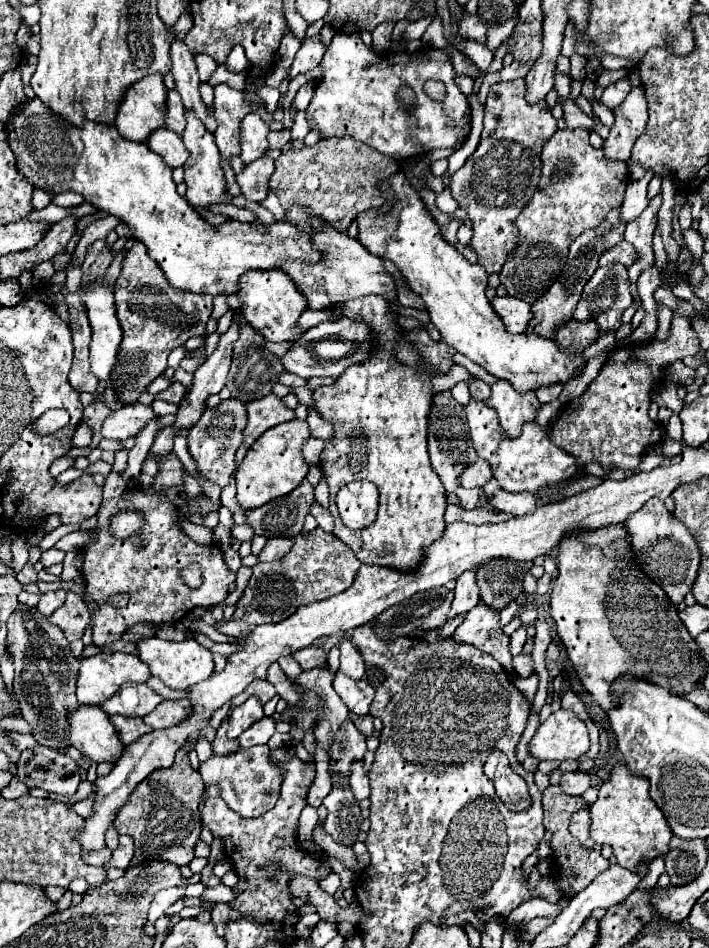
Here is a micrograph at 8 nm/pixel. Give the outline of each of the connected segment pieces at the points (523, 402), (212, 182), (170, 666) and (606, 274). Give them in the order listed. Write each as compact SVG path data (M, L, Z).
M499 380L491 386L491 398L485 404L497 410L499 424L509 438L521 436L523 424L535 422L535 412L541 408L535 392L517 394L505 380Z
M187 110L185 116L187 116L187 128L183 132L183 142L185 142L185 148L191 154L189 160L187 160L187 164L183 166L185 168L185 184L187 184L185 198L197 210L209 210L215 204L229 204L231 198L229 198L227 188L225 188L225 176L223 176L223 168L221 168L221 156L219 156L219 150L215 146L213 134L209 134L205 130L205 126L199 122L199 118L193 112Z
M143 638L137 642L139 658L151 668L151 674L157 676L167 688L173 690L187 690L189 686L205 680L213 672L213 656L207 648L199 646L193 638L183 642L167 642L159 638Z
M613 264L613 266L601 266L597 272L591 276L589 284L585 286L581 300L575 310L575 320L579 322L589 322L595 320L599 326L599 336L613 332L621 326L621 314L631 306L633 298L629 294L629 280L627 280L627 268L623 264Z

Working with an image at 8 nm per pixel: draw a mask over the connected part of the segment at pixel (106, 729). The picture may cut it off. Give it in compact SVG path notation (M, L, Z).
M79 706L79 710L69 716L69 740L95 764L115 764L125 750L109 716L101 708L91 706Z

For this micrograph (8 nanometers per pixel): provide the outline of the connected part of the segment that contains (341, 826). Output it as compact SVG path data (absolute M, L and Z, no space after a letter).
M333 776L335 786L331 794L323 800L323 806L329 810L325 820L325 830L335 838L337 843L352 846L357 840L361 828L361 808L353 798L351 788L339 788L339 776Z

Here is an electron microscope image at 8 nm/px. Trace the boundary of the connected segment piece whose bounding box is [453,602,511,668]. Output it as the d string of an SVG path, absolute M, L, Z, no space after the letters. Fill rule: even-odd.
M483 602L467 612L463 624L455 630L453 640L477 646L483 652L489 652L505 668L511 668L509 636L505 636L499 628L499 612L487 608Z

